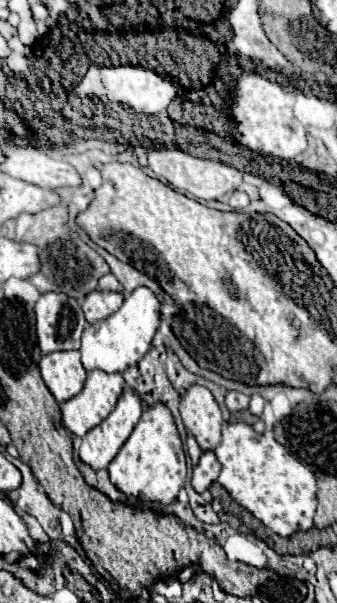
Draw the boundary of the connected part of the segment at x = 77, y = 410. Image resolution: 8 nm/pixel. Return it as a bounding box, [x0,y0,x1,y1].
[60,370,126,436]

